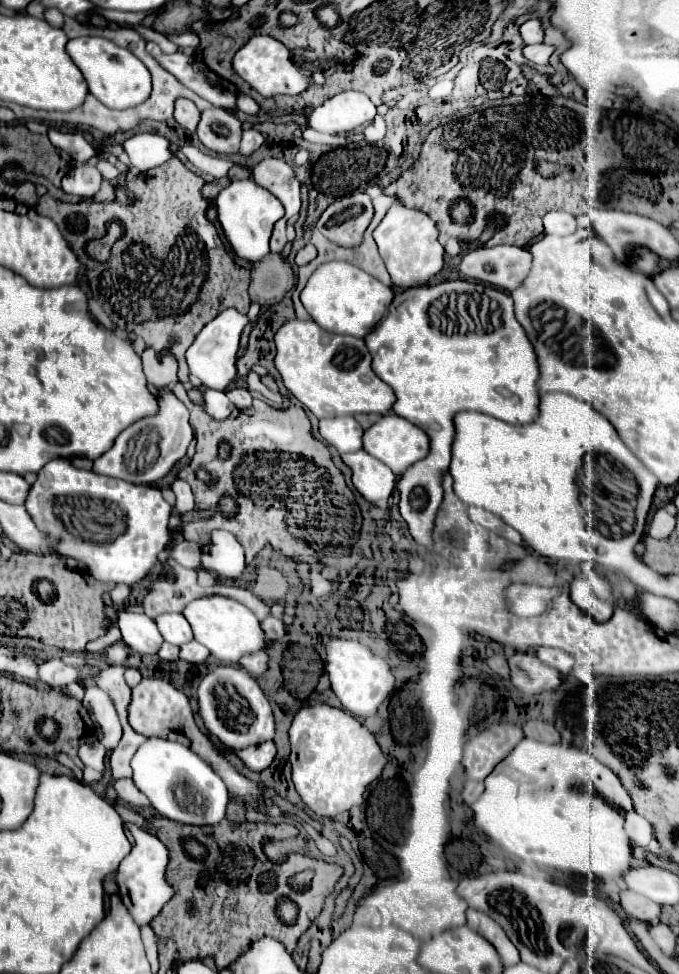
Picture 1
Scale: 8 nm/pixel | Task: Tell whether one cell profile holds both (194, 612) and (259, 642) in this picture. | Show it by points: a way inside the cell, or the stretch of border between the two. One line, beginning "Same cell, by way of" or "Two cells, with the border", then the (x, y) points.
Same cell, by way of (239, 629)

